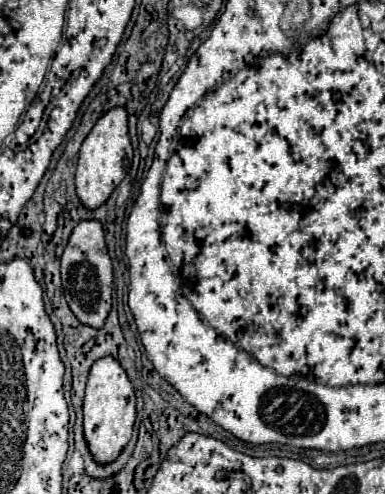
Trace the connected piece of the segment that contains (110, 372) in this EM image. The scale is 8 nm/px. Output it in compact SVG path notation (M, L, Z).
M101 357L89 369L89 381L85 389L85 403L83 403L83 429L89 449L101 463L109 463L109 459L117 457L127 441L131 439L133 423L135 423L135 391L125 373L125 369L113 357Z

